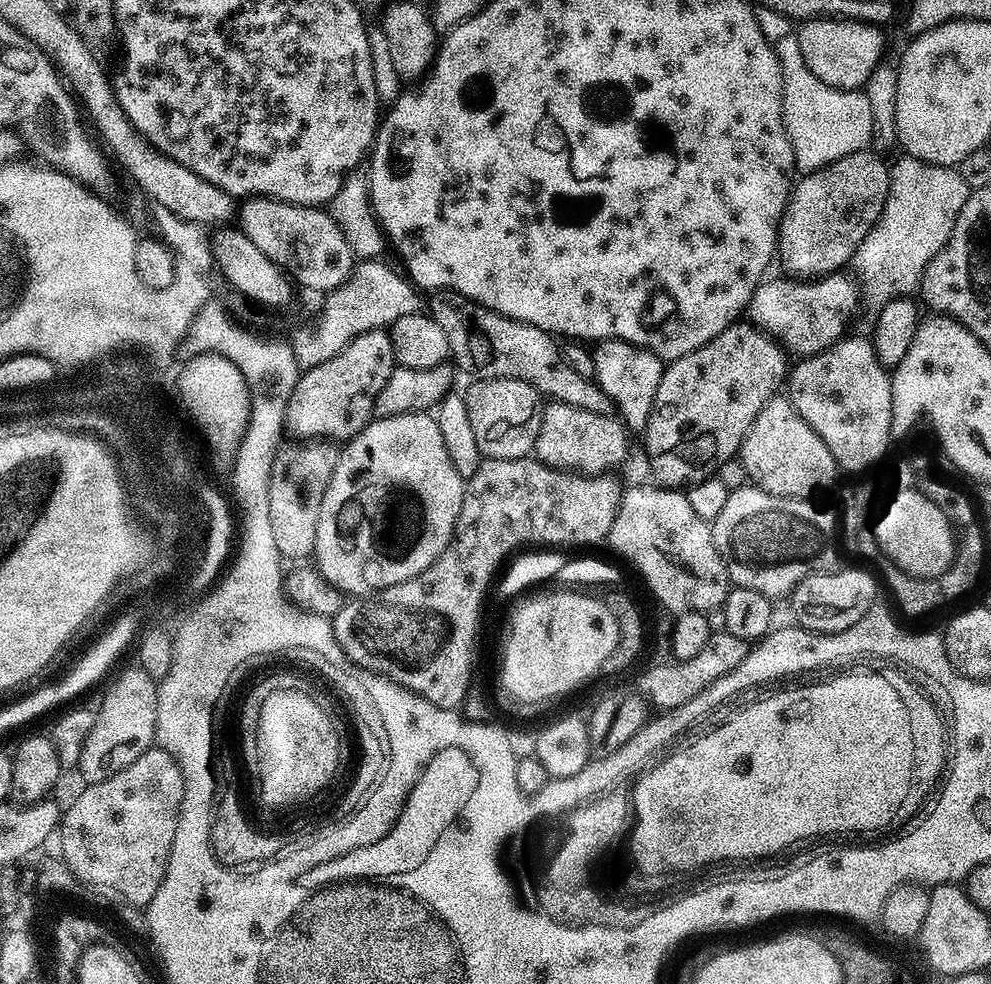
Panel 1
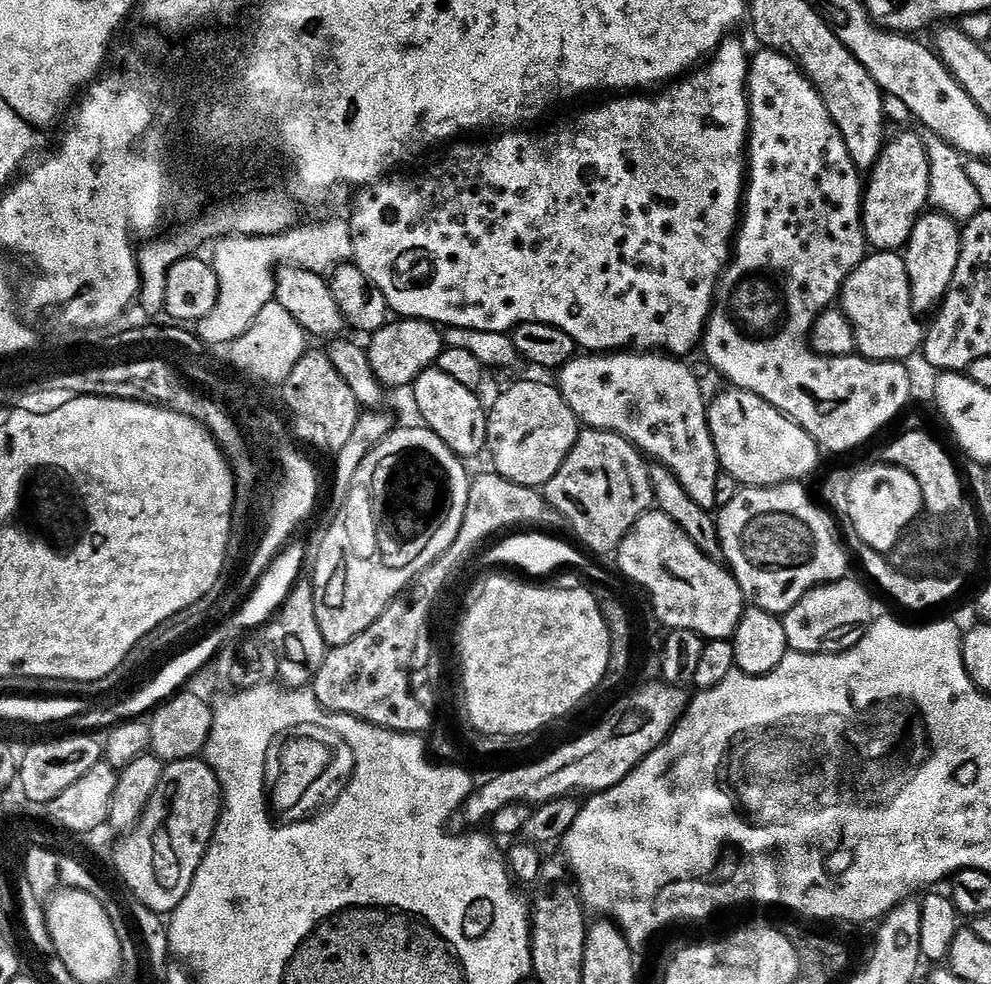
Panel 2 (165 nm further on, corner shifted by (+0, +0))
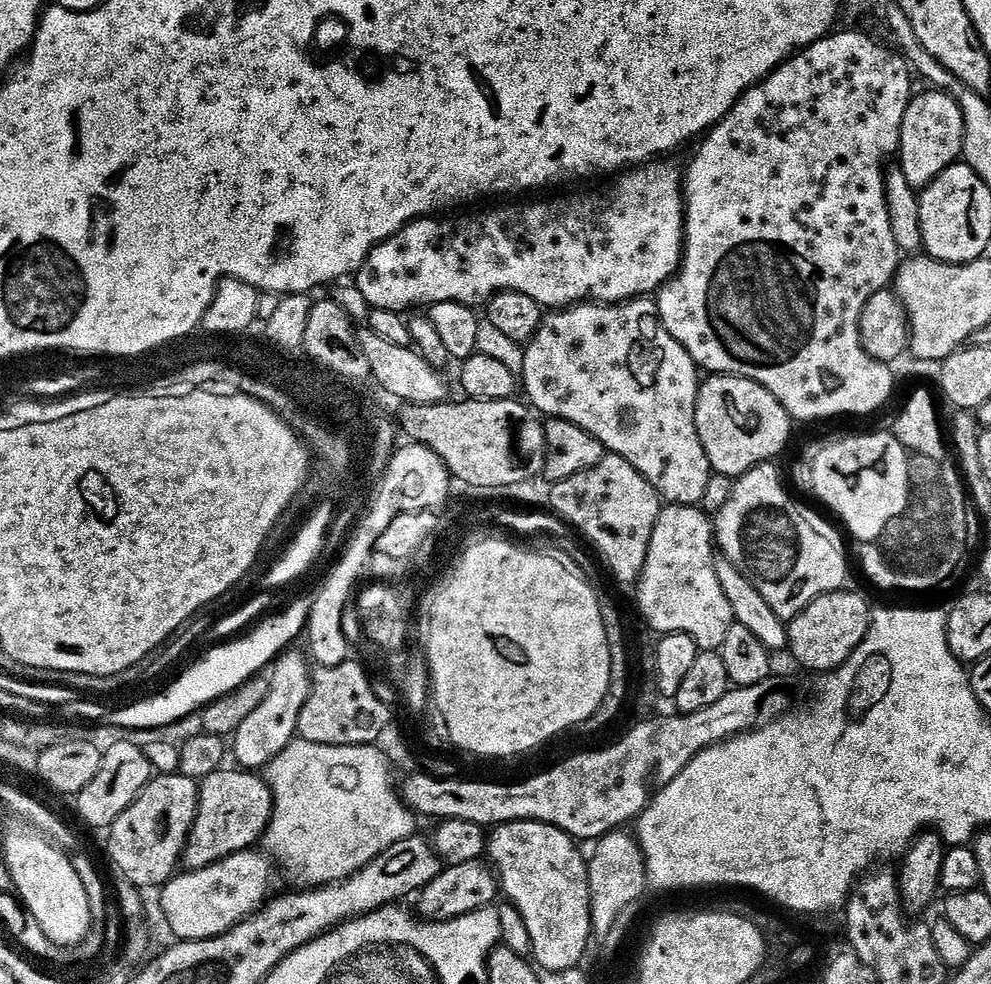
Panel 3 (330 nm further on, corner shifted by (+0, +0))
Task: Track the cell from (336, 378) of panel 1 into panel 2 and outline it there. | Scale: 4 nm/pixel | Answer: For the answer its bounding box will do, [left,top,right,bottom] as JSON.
[366,319,445,390]

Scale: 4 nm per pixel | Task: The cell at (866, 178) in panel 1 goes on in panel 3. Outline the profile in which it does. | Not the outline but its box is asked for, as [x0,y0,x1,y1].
[898,90,964,190]

